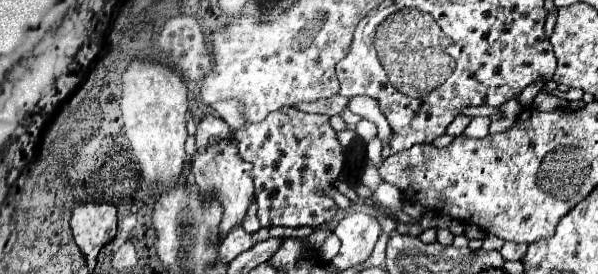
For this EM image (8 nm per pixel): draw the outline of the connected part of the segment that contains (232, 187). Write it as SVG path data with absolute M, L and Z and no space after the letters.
M205 116L197 124L197 148L193 154L193 172L195 172L195 184L203 194L209 194L211 190L217 192L217 200L225 208L223 220L221 220L221 236L225 236L233 226L239 226L243 222L243 216L247 212L249 202L253 200L253 178L249 174L251 164L245 162L239 156L237 144L233 142L233 130L229 124L217 116Z

